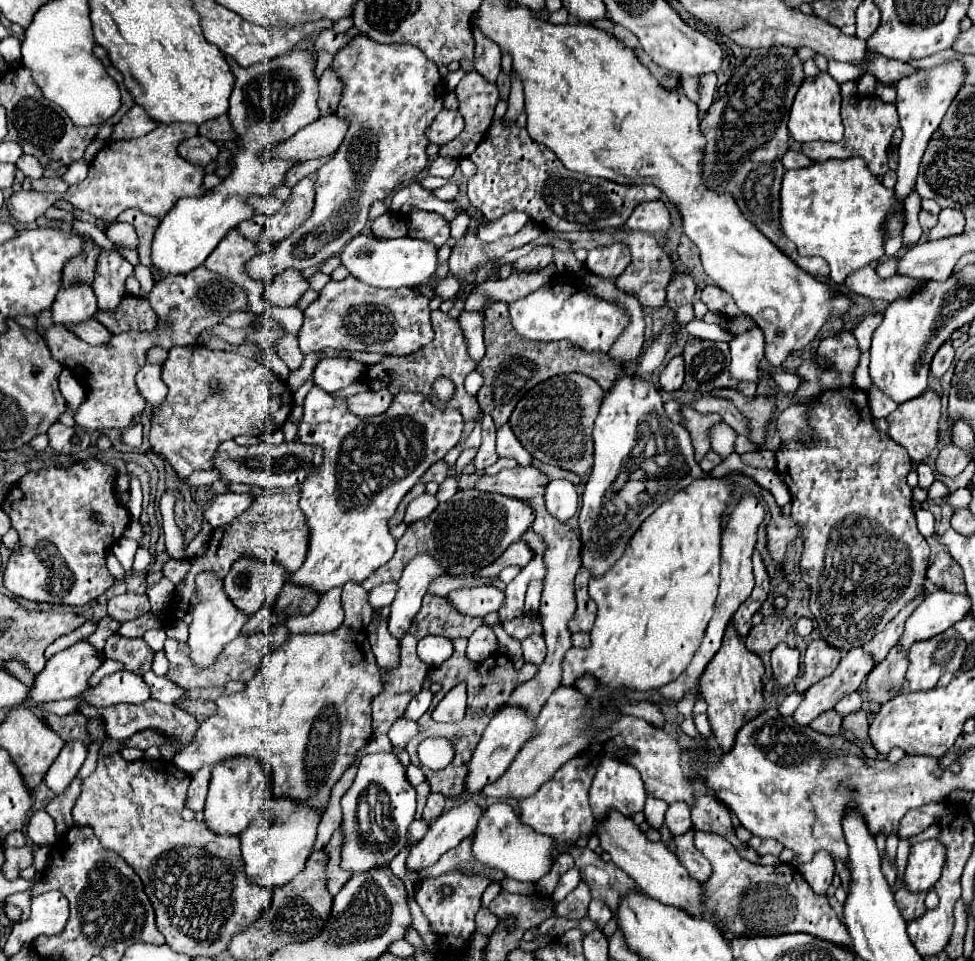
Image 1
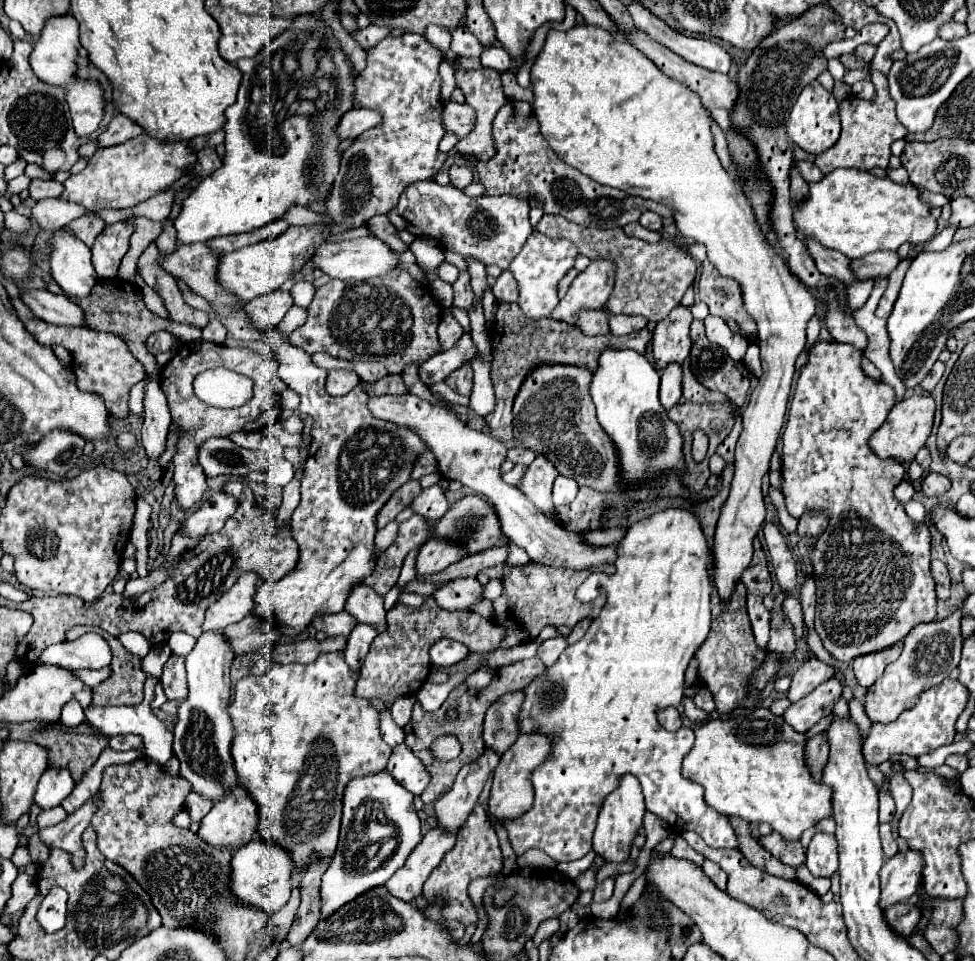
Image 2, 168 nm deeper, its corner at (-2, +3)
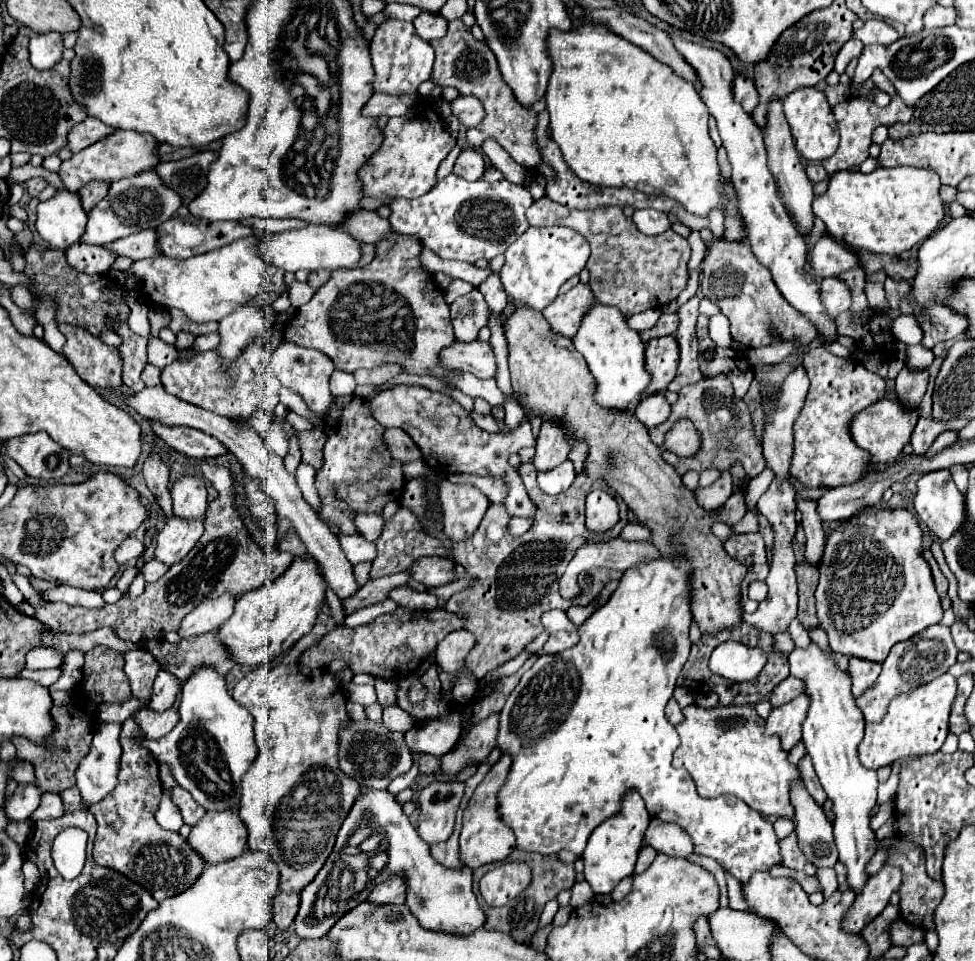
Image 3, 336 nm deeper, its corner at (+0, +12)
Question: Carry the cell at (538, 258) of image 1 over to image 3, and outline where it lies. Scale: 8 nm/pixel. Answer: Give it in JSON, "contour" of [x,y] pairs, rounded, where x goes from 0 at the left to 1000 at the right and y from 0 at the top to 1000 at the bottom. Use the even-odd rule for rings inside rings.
{"contour":[[[510,284],[504,286],[504,288],[502,288],[499,292],[495,292],[489,301],[495,305],[495,309],[497,309],[499,317],[502,317],[502,324],[504,324],[506,328],[514,328],[516,322],[520,319],[520,305],[518,305],[518,301],[516,301],[516,297],[514,297],[512,286],[510,286]]]}

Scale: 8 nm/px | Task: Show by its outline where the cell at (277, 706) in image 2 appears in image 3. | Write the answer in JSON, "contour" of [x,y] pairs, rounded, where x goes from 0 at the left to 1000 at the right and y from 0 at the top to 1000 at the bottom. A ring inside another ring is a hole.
{"contour":[[[268,692],[255,698],[239,717],[239,727],[262,746],[262,775],[266,779],[262,796],[251,804],[245,834],[245,850],[253,861],[255,886],[274,888],[286,902],[286,927],[307,929],[333,900],[342,886],[344,871],[358,848],[370,819],[354,809],[346,796],[346,759],[358,750],[354,723],[337,698],[307,700],[303,693]]]}

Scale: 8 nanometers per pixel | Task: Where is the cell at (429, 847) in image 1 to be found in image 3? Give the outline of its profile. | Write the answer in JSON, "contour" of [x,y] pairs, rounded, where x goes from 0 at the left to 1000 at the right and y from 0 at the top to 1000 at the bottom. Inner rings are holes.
{"contour":[[[401,913],[389,919],[376,933],[376,940],[383,942],[413,942],[415,940],[415,919],[411,913]]]}

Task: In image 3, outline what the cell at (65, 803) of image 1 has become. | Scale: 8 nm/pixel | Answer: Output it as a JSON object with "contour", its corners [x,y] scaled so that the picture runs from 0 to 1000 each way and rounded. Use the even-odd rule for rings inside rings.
{"contour":[[[79,819],[67,821],[67,823],[63,825],[63,831],[65,831],[65,836],[67,836],[67,844],[81,844],[81,842],[85,842],[85,831],[83,831]]]}

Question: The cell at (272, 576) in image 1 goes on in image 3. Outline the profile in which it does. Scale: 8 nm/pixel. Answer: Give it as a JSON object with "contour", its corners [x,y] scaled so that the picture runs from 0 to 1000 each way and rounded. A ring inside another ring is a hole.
{"contour":[[[231,617],[218,625],[208,625],[202,634],[198,634],[194,640],[188,642],[182,655],[184,663],[192,665],[223,655],[231,644],[239,640],[239,630],[241,621],[237,617]]]}

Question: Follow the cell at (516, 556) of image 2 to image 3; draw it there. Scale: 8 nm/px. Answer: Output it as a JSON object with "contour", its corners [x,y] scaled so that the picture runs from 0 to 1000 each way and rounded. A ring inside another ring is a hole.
{"contour":[[[526,538],[524,544],[522,544],[522,553],[524,553],[526,559],[534,559],[536,555],[543,553],[545,546],[547,546],[547,540],[530,540],[530,538]]]}

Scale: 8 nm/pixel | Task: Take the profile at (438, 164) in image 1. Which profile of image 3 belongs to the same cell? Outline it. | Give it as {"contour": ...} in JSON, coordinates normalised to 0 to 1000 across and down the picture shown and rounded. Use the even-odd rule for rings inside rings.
{"contour":[[[477,155],[469,170],[467,170],[467,176],[465,176],[471,184],[479,186],[479,188],[489,188],[495,184],[497,180],[497,174],[495,174],[495,161],[489,159],[487,155]]]}

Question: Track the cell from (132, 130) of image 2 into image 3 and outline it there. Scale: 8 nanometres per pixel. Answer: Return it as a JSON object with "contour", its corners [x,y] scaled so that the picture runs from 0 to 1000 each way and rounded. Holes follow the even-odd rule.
{"contour":[[[89,122],[87,126],[79,128],[71,140],[69,140],[69,155],[73,155],[75,159],[91,153],[93,149],[102,147],[104,143],[110,143],[112,138],[116,138],[118,134],[112,134],[110,130],[104,130],[104,126],[95,124],[95,122]]]}

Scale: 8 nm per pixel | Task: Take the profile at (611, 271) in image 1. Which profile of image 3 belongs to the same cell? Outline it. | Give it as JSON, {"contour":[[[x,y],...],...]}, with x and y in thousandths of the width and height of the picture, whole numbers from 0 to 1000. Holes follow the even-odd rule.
{"contour":[[[592,297],[579,307],[571,307],[569,313],[557,324],[557,330],[563,334],[565,344],[569,349],[586,353],[592,347],[592,334],[604,322],[604,313],[608,313],[608,303],[604,297]]]}

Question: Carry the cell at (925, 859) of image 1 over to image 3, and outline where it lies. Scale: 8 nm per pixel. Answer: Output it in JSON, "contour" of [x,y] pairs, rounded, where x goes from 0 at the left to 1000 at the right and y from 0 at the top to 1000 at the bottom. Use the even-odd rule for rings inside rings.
{"contour":[[[904,902],[899,911],[895,911],[883,929],[877,933],[875,942],[869,946],[863,965],[869,971],[883,971],[891,958],[895,958],[912,940],[912,933],[924,921],[924,906],[916,902]]]}

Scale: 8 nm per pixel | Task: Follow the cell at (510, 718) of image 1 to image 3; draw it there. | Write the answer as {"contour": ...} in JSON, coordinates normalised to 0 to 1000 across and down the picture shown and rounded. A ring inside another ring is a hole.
{"contour":[[[473,813],[465,817],[456,815],[440,815],[430,827],[430,850],[428,850],[428,867],[438,879],[454,877],[465,867],[467,846],[473,836],[477,817]]]}

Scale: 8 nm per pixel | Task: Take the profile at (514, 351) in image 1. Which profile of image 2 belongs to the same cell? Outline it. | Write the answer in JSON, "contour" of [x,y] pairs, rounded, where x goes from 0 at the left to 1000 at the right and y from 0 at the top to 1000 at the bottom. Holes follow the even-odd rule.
{"contour":[[[512,314],[510,316],[510,327],[508,327],[508,333],[506,333],[506,341],[504,341],[504,354],[506,354],[504,395],[506,395],[506,402],[508,402],[510,420],[508,420],[508,427],[497,433],[502,445],[504,445],[504,452],[514,460],[522,460],[526,456],[524,425],[526,425],[526,418],[528,418],[528,410],[532,408],[534,400],[545,389],[545,385],[549,385],[551,381],[557,381],[557,379],[563,379],[563,377],[573,377],[573,379],[598,381],[598,383],[604,383],[606,387],[610,387],[614,383],[614,368],[618,364],[623,364],[623,362],[649,362],[649,364],[662,368],[668,350],[670,348],[662,341],[662,343],[655,343],[653,348],[639,350],[639,352],[631,352],[629,348],[602,352],[602,350],[594,348],[594,343],[590,343],[588,339],[571,335],[571,333],[541,335],[536,331],[536,325],[532,323],[532,316]]]}

